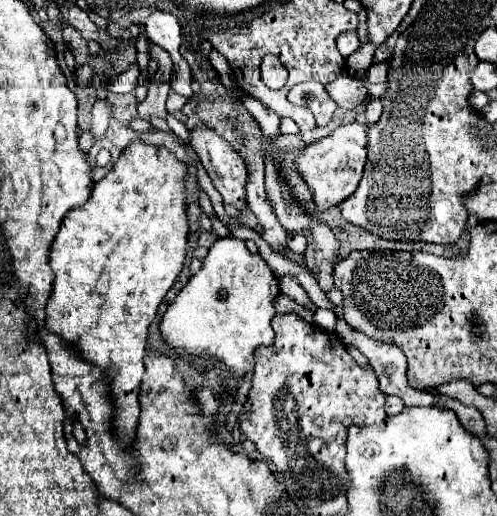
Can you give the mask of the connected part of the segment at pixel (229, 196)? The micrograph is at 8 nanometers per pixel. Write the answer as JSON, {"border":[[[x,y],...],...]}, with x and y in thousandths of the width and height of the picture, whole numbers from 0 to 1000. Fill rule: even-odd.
{"border":[[[412,242],[392,246],[384,254],[384,285],[392,289],[392,297],[400,300],[412,331],[421,335],[433,366],[445,374],[449,393],[461,393],[477,405],[489,405],[497,397],[497,378],[493,378],[493,359],[501,351],[501,335],[497,335],[497,320],[493,312],[461,285],[457,273],[449,273],[433,254],[416,250]]]}

